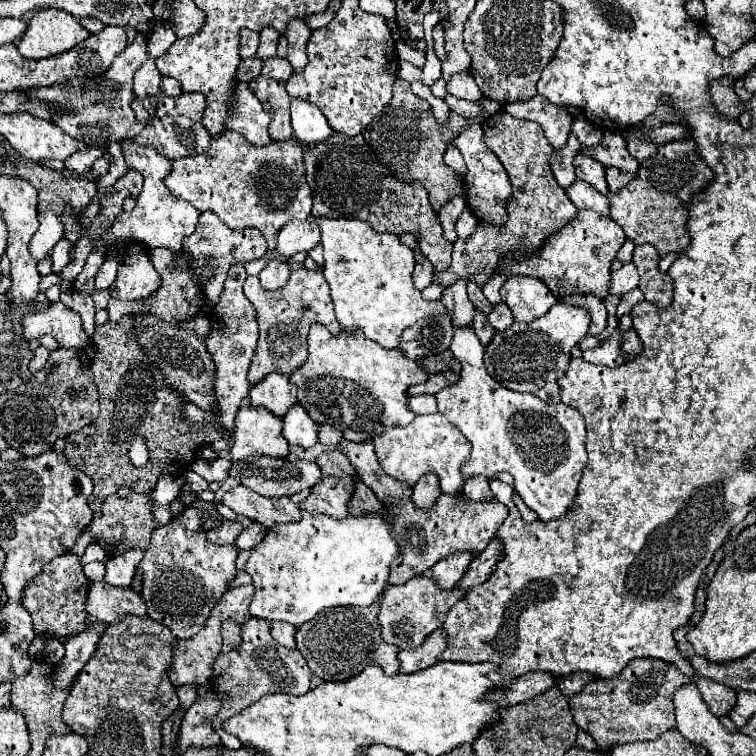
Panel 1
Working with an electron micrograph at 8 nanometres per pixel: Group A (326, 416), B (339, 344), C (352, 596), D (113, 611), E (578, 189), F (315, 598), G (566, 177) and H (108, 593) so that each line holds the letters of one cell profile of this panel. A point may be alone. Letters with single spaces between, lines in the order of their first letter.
A B
C F
D H
E
G

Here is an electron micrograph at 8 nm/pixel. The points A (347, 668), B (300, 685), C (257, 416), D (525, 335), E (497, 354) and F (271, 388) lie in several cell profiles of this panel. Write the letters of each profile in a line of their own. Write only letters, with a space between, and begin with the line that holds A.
A
B
C
D E
F

